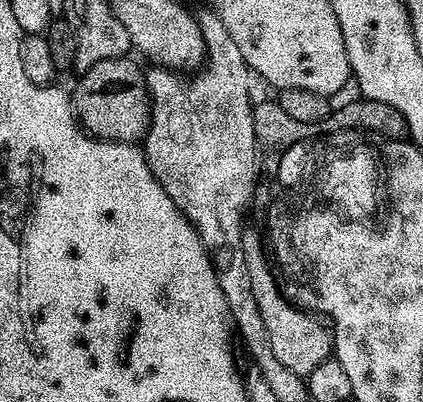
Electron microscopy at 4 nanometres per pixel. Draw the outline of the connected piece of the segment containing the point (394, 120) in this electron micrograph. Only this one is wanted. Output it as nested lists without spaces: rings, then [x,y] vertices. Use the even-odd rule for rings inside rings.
[[[355,97],[349,103],[337,106],[326,121],[314,125],[302,125],[302,121],[294,121],[281,109],[279,102],[272,103],[257,102],[252,108],[252,120],[254,121],[254,133],[256,134],[256,146],[261,152],[269,151],[273,157],[284,154],[290,145],[294,145],[303,139],[314,139],[321,132],[330,131],[363,131],[371,133],[381,139],[400,139],[405,134],[404,118],[394,105],[386,105],[386,101],[374,101],[363,97]]]

